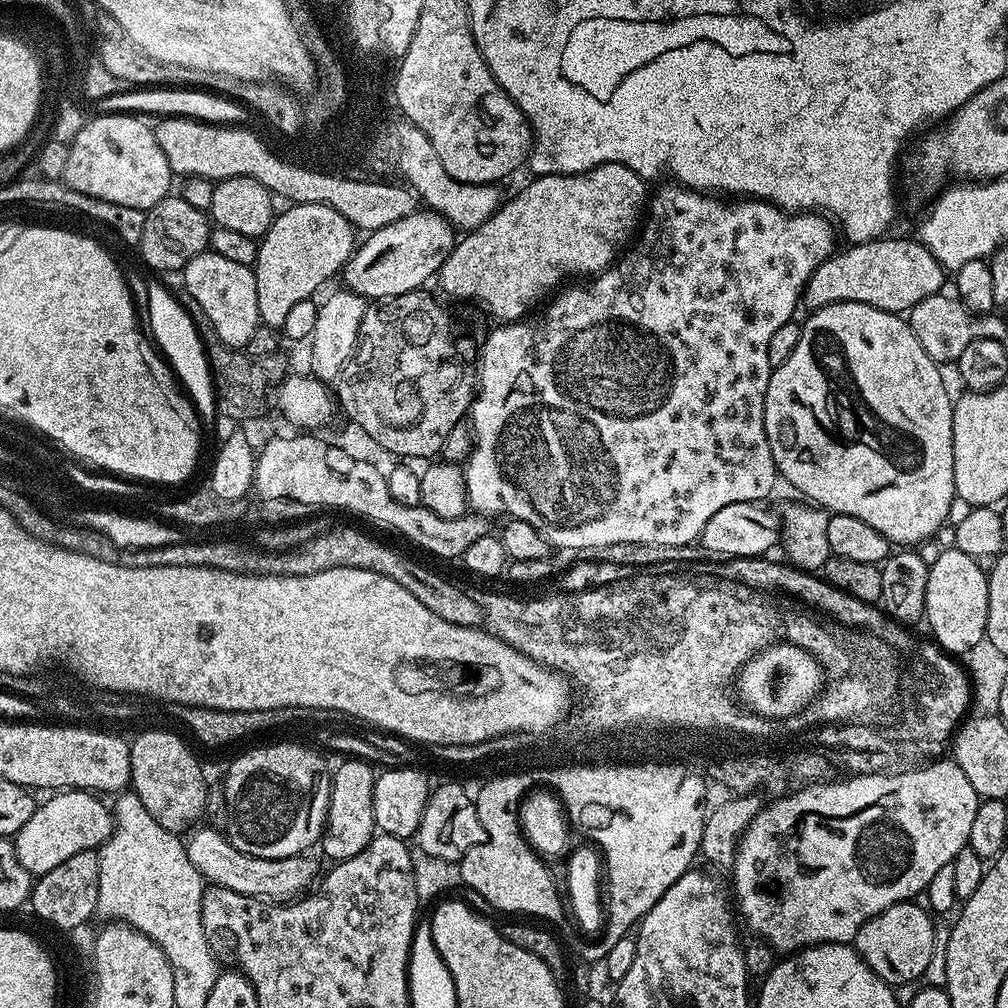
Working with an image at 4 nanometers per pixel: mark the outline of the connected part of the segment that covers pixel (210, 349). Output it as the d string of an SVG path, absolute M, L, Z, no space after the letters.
M183 269L166 270L159 273L158 278L179 304L187 310L204 344L214 384L217 415L221 419L224 417L228 420L250 420L258 417L266 406L267 398L269 401L272 388L277 387L289 373L290 368L285 356L282 352L275 352L268 356L253 358L239 349L226 347L218 338L213 322L207 317L194 294L186 289Z

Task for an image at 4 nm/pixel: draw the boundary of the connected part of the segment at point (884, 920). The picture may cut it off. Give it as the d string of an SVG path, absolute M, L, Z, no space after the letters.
M905 902L890 906L866 921L856 935L856 951L872 967L874 974L881 976L887 984L908 984L918 979L932 964L932 951L938 948L936 928L932 925L929 909L918 905Z

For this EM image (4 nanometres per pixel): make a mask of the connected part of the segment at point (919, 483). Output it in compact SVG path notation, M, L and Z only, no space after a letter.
M842 302L840 304L831 304L825 308L817 308L811 313L812 316L808 321L803 321L800 329L800 337L798 338L798 346L794 346L794 354L790 354L790 358L786 358L786 362L775 365L772 370L772 377L768 383L766 390L766 402L764 403L764 425L766 426L766 438L770 442L770 454L776 463L777 473L781 477L784 476L805 496L805 501L811 502L813 505L819 506L821 509L827 510L829 513L841 516L842 514L850 514L854 518L862 518L862 522L866 522L870 526L874 526L874 530L878 530L878 534L885 536L892 546L920 546L923 540L928 540L944 523L948 520L948 515L952 512L952 504L956 500L956 487L954 486L954 430L952 429L952 405L953 397L948 397L948 388L944 385L944 376L941 365L930 358L930 354L926 354L926 350L922 350L922 342L918 342L918 338L914 338L912 327L908 324L907 319L903 315L895 312L887 312L886 310L878 310L874 306L866 306L858 302Z

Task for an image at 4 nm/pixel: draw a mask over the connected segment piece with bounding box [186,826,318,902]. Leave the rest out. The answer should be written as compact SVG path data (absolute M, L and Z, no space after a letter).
M211 826L200 827L193 827L187 833L186 847L190 862L194 862L194 866L209 885L234 890L238 894L255 896L269 902L291 902L305 895L317 883L318 872L316 876L316 864L311 860L311 855L258 858L238 851L228 841L223 831Z

